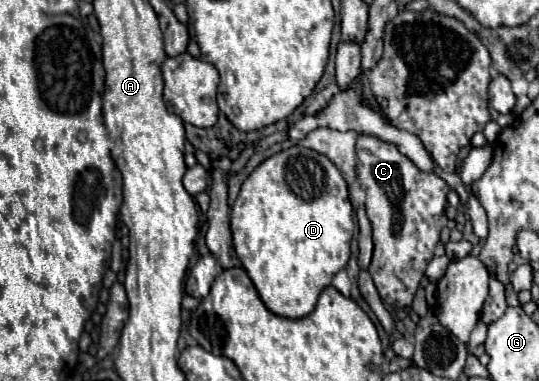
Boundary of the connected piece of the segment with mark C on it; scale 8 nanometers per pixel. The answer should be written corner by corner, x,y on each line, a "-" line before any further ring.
361,135
357,139
357,177
359,177
359,185
367,193
365,209
373,225
375,247
373,247
373,261
369,265
369,273
385,303
399,307
399,309
409,307
425,275
425,267
433,259
433,249
439,241
439,233
447,225
445,203
447,203
449,187
437,175
419,171
403,153
399,153
395,145
383,143
381,139
367,137
367,135

